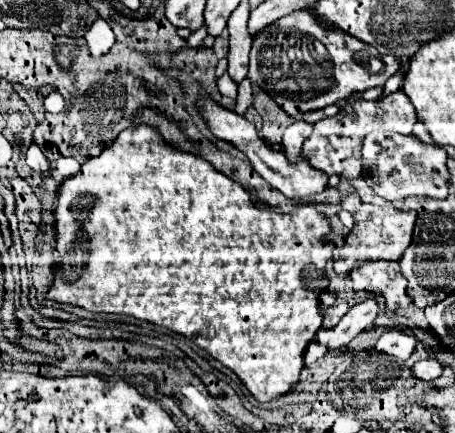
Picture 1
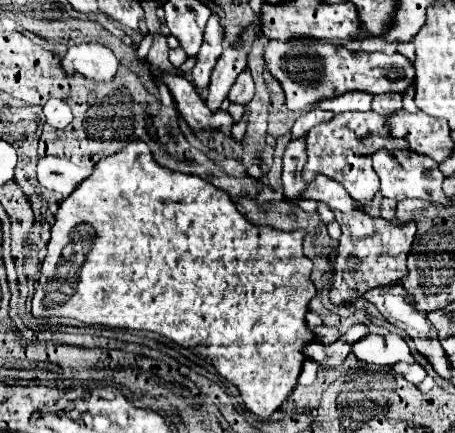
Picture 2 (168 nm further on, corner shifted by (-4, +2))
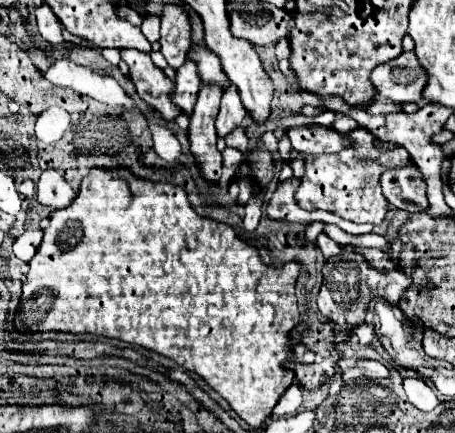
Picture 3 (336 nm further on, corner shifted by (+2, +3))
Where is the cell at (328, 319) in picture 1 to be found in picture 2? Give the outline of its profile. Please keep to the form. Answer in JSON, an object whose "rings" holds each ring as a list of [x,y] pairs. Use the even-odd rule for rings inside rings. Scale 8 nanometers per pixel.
{"rings":[[[318,324],[312,332],[316,332],[316,340],[322,340],[322,342],[334,342],[340,334],[340,328],[338,326],[328,326],[328,324]]]}

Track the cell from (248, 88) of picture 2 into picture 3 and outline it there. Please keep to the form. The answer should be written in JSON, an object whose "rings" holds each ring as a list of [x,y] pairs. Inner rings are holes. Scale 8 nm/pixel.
{"rings":[[[230,87],[222,95],[220,113],[216,117],[216,133],[218,137],[226,137],[230,131],[234,131],[238,125],[242,125],[246,119],[246,111],[242,111],[242,103],[238,103],[238,91]]]}

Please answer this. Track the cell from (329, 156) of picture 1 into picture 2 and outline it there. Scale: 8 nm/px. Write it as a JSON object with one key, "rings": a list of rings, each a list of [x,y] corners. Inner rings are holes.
{"rings":[[[374,110],[370,112],[344,112],[336,114],[330,122],[318,124],[308,132],[306,150],[308,150],[308,162],[304,166],[304,180],[310,182],[316,174],[326,174],[328,178],[340,182],[346,192],[356,200],[356,204],[362,208],[364,202],[368,202],[378,190],[380,181],[372,168],[370,154],[380,148],[382,144],[408,148],[406,138],[394,138],[390,136],[390,126],[386,124],[388,116],[380,116]]]}

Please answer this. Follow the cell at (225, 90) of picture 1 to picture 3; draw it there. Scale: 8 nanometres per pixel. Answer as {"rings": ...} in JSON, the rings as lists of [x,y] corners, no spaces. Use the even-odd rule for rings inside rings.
{"rings":[[[240,127],[238,131],[232,131],[228,137],[226,137],[226,147],[234,147],[242,153],[248,151],[248,137],[244,135],[244,127]]]}

